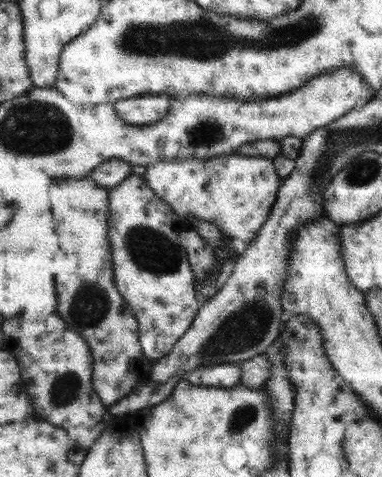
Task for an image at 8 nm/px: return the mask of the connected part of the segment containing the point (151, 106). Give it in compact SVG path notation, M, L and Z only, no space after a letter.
M146 94L135 98L115 102L116 114L125 123L132 125L151 124L163 119L171 106L171 98L167 95Z

